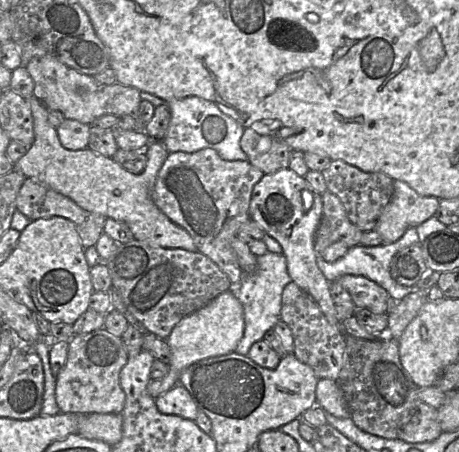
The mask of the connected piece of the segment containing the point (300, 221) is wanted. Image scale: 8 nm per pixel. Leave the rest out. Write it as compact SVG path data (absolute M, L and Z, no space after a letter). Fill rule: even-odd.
M290 168L264 174L253 187L249 207L251 220L281 245L291 280L318 304L332 325L342 328L342 322L336 316L335 304L330 295L330 282L316 263L314 238L322 211L322 196L312 188L304 176L298 175Z

